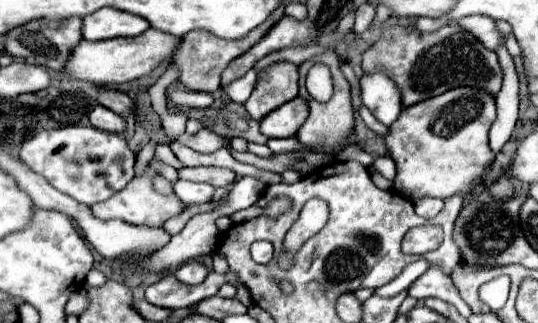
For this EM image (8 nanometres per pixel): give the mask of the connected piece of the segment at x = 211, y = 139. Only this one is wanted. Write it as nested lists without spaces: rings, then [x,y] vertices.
[[[207,128],[199,130],[199,132],[193,134],[193,136],[187,134],[187,132],[183,132],[183,134],[177,138],[177,142],[185,144],[185,146],[197,150],[197,152],[215,152],[215,150],[219,150],[219,148],[225,146],[225,140],[223,140],[221,136],[217,136],[215,132],[207,130]]]

